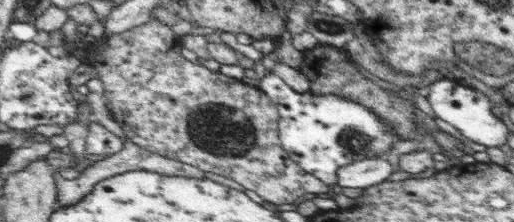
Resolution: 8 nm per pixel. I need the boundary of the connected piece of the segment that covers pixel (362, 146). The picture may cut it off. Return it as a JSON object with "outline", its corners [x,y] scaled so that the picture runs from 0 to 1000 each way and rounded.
{"outline":[[[521,324],[506,356],[506,392],[516,410],[533,464],[545,514],[541,550],[541,590],[545,595],[545,640],[551,671],[593,775],[621,802],[632,829],[652,829],[658,793],[656,761],[669,752],[683,730],[706,721],[706,712],[733,712],[741,694],[761,676],[765,649],[780,631],[772,604],[761,599],[761,572],[749,545],[737,536],[733,514],[722,491],[663,437],[660,428],[613,428],[605,410],[591,419],[574,414],[553,360],[547,360],[535,329]]]}

